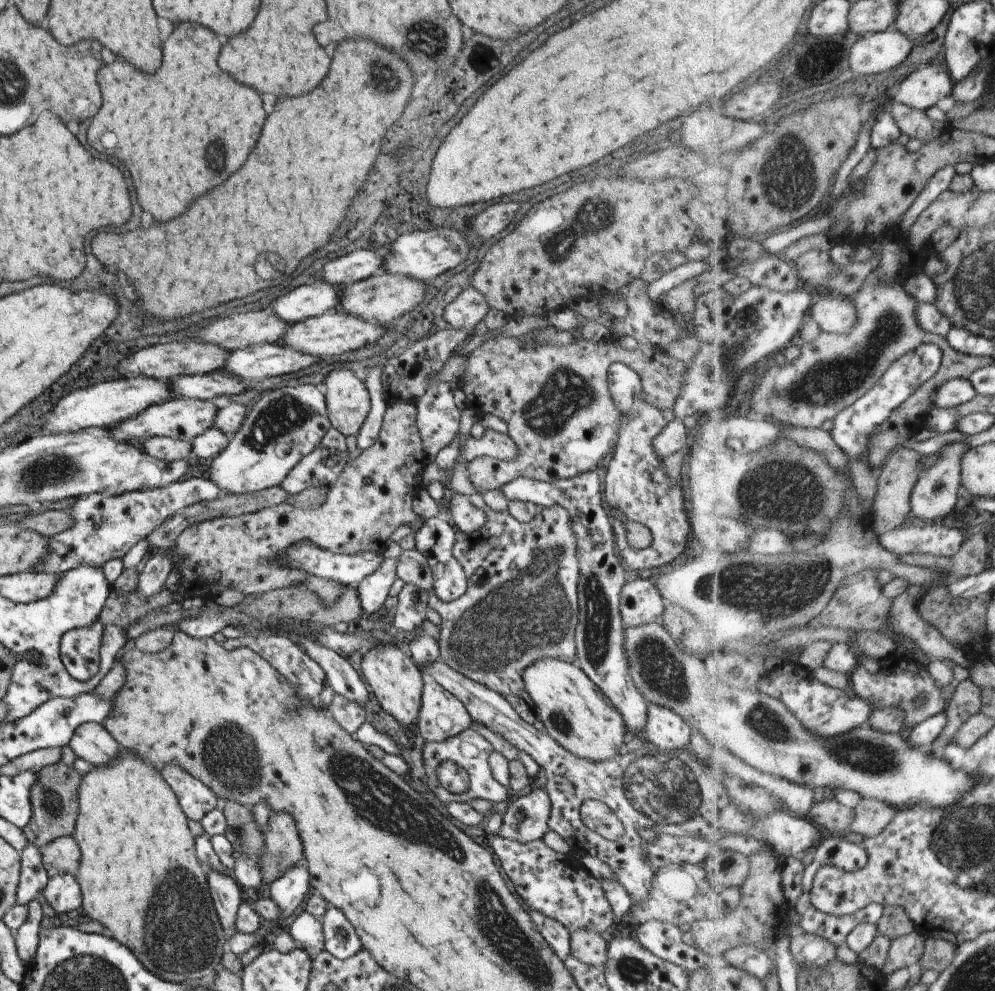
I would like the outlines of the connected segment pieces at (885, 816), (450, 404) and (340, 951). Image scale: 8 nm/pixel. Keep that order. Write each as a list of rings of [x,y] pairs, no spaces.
[[[865,798],[855,811],[857,817],[849,832],[865,837],[877,837],[896,818],[899,808],[883,800]]]
[[[438,381],[430,385],[416,402],[417,427],[428,462],[435,462],[436,455],[458,435],[461,410],[454,403],[453,390],[449,384],[446,381]]]
[[[329,904],[320,921],[325,938],[324,950],[332,956],[344,960],[363,948],[355,928],[339,908]]]

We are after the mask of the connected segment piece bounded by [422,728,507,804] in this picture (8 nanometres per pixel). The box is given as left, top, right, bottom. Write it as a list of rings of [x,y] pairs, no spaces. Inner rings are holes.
[[[479,728],[466,729],[464,732],[450,737],[448,740],[428,743],[425,742],[422,747],[422,759],[428,776],[428,785],[430,790],[439,798],[444,804],[451,802],[469,803],[476,798],[480,800],[488,800],[492,804],[502,803],[506,800],[506,787],[502,786],[492,774],[489,765],[489,756],[492,754],[493,746],[487,739],[485,732]],[[453,762],[460,768],[463,768],[468,773],[468,790],[461,793],[453,793],[447,791],[441,784],[437,775],[437,770],[442,766],[442,763]]]

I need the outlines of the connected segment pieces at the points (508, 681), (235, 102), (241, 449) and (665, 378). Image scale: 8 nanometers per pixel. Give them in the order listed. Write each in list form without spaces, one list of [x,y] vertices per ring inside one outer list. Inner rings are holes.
[[[560,505],[542,509],[527,523],[519,523],[508,510],[497,513],[486,508],[485,513],[490,528],[480,535],[469,536],[468,550],[464,550],[464,544],[454,546],[456,558],[456,549],[462,550],[460,564],[468,579],[466,592],[460,598],[445,603],[434,594],[432,569],[418,549],[400,553],[395,564],[397,578],[429,592],[428,606],[441,616],[440,660],[469,679],[500,693],[524,722],[533,725],[538,716],[532,697],[525,689],[523,670],[542,659],[558,658],[572,663],[577,656],[574,639],[574,629],[579,621],[577,538],[569,512]]]
[[[180,24],[172,36],[168,38],[168,42],[164,44],[164,58],[162,58],[162,66],[160,70],[156,72],[156,76],[148,76],[148,74],[140,74],[136,72],[130,64],[126,64],[124,60],[116,60],[114,64],[106,64],[100,68],[98,72],[98,84],[100,84],[100,90],[102,90],[102,108],[100,112],[92,118],[90,122],[90,128],[88,128],[88,144],[94,146],[98,152],[104,152],[112,158],[118,158],[126,164],[128,172],[132,174],[132,180],[134,180],[134,186],[136,186],[136,194],[138,194],[138,202],[144,210],[148,210],[156,222],[168,222],[176,216],[180,216],[194,200],[198,200],[200,196],[204,196],[208,190],[216,188],[218,184],[222,184],[224,180],[228,180],[228,176],[232,176],[248,158],[248,154],[252,152],[252,148],[256,146],[258,142],[258,136],[262,132],[262,126],[264,126],[264,120],[266,120],[266,112],[264,112],[264,106],[262,106],[262,98],[256,90],[252,88],[246,88],[238,82],[234,82],[226,72],[220,72],[216,60],[218,60],[218,54],[220,54],[220,42],[218,42],[218,36],[208,28],[204,26],[198,26],[198,24]]]
[[[300,384],[264,392],[253,401],[251,412],[229,445],[213,459],[209,479],[224,494],[278,487],[288,472],[320,444],[330,427],[323,388]]]
[[[503,336],[492,337],[482,346],[476,348],[473,352],[468,349],[468,356],[465,356],[466,360],[466,370],[462,373],[460,387],[466,394],[466,407],[472,408],[478,416],[483,416],[485,414],[496,415],[500,417],[508,425],[509,435],[514,439],[514,442],[518,447],[518,455],[516,459],[512,460],[502,460],[499,458],[492,458],[491,456],[476,456],[470,462],[466,464],[467,466],[467,476],[470,482],[473,484],[477,493],[486,493],[487,491],[493,489],[500,489],[506,483],[513,481],[515,478],[529,478],[536,479],[537,481],[544,481],[545,483],[551,483],[558,479],[569,479],[575,477],[576,475],[594,471],[594,469],[600,464],[601,460],[604,460],[606,456],[610,456],[617,445],[617,436],[619,435],[619,426],[623,421],[623,412],[619,412],[617,404],[613,401],[612,393],[609,391],[608,384],[608,366],[613,362],[622,362],[628,365],[637,375],[641,378],[641,394],[648,400],[648,402],[657,408],[660,412],[664,410],[672,410],[676,404],[676,399],[679,395],[679,390],[681,383],[683,382],[683,375],[687,372],[687,364],[678,361],[666,354],[664,350],[660,348],[652,348],[650,346],[645,346],[639,344],[638,348],[634,350],[628,350],[622,347],[618,340],[613,337],[609,338],[606,342],[592,342],[586,339],[578,340],[576,343],[569,345],[528,345],[524,343],[521,338],[504,338]]]

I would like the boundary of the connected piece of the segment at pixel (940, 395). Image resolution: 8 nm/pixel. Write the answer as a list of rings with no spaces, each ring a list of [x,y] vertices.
[[[952,379],[938,387],[934,406],[941,409],[959,407],[972,402],[978,395],[978,389],[970,379]]]

